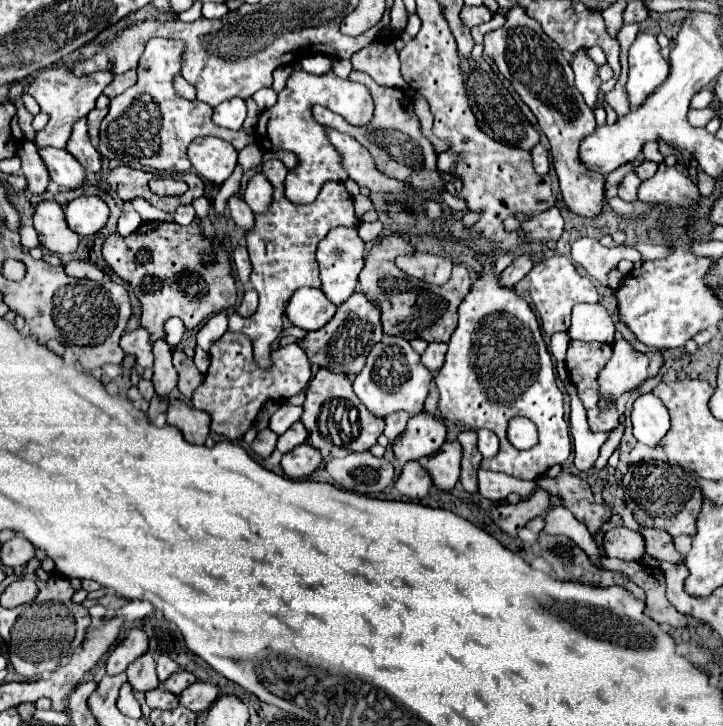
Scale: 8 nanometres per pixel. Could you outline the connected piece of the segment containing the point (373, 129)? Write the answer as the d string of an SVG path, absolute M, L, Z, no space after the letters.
M358 71L350 73L350 80L366 85L368 91L372 93L372 99L374 99L372 121L368 125L354 127L328 109L312 109L314 119L324 127L334 127L340 133L352 135L360 145L364 145L370 151L370 155L376 163L376 169L380 173L394 177L394 179L400 179L400 181L404 181L404 183L408 183L416 189L422 189L422 191L428 191L428 193L434 193L434 195L440 197L442 191L446 191L448 181L444 181L442 173L438 171L436 149L432 147L432 143L420 131L420 121L416 119L416 113L414 113L414 107L412 107L412 97L398 91L398 89L380 87L368 75L358 73Z

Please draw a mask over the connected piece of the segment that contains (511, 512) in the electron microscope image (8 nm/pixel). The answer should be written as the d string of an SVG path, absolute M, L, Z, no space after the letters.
M536 489L530 499L522 499L516 505L500 505L488 511L490 519L510 537L516 537L518 529L522 529L530 519L542 515L550 505L550 495L546 491Z

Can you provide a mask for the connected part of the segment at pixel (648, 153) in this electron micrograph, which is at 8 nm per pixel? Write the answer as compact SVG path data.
M655 141L646 142L643 146L642 153L646 160L654 161L657 164L664 162L665 157L658 150L658 143Z

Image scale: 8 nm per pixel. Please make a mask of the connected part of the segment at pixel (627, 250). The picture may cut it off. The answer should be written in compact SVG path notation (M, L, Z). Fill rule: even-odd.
M578 239L572 245L572 259L596 281L600 281L604 287L608 287L608 273L622 261L642 261L640 253L632 247L602 247L596 239Z

